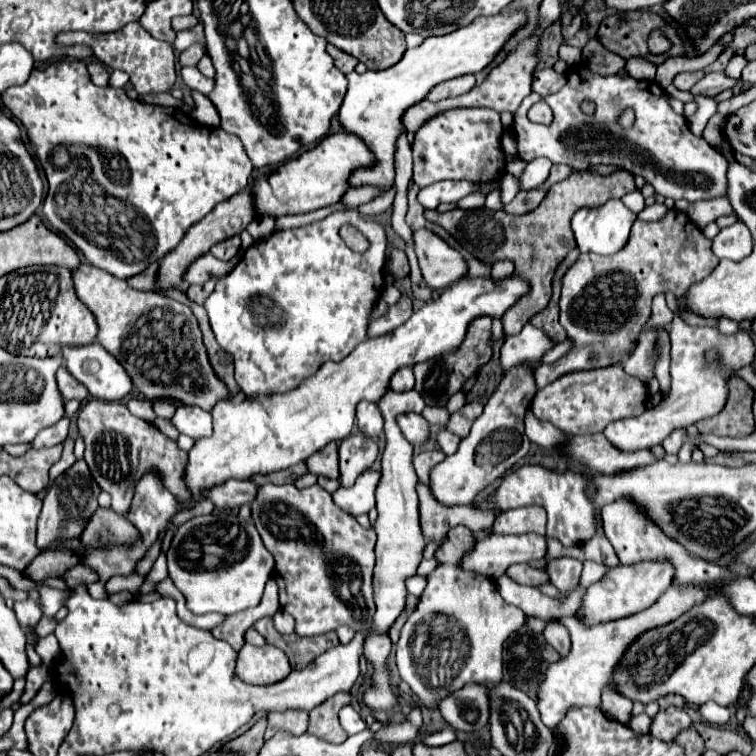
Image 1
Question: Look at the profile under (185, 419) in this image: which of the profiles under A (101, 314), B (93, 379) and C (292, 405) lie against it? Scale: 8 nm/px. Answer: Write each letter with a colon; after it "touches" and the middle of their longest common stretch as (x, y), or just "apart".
A: touches (195, 405)
B: apart
C: touches (212, 429)

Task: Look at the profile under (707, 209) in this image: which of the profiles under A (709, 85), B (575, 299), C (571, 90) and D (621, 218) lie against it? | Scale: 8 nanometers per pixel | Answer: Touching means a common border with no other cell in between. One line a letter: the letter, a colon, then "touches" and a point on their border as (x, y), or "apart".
A: apart
B: touches (689, 217)
C: touches (700, 200)
D: apart

